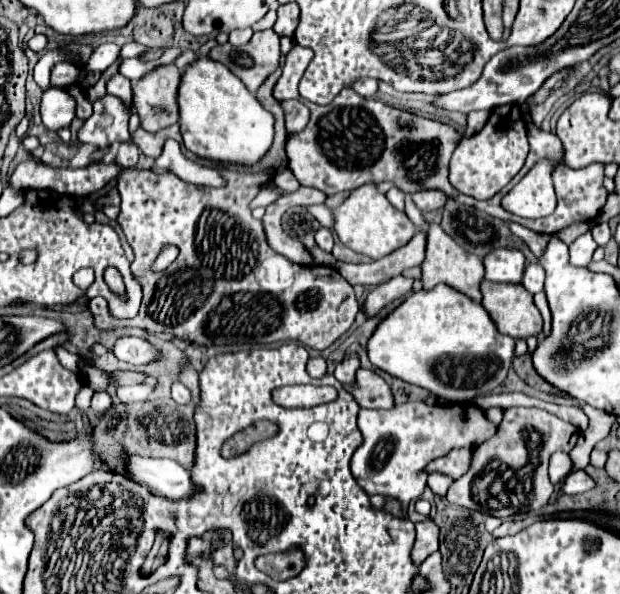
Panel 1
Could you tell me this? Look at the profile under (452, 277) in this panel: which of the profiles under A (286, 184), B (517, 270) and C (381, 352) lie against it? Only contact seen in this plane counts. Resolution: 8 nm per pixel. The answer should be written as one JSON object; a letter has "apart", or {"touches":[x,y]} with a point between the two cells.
{"A":"apart","B":{"touches":[483,268]},"C":{"touches":[454,289]}}

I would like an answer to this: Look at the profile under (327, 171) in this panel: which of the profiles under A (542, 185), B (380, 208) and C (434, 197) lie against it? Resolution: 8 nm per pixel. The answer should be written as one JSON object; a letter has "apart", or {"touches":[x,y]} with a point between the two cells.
{"A":{"touches":[507,209]},"B":{"touches":[362,185]},"C":{"touches":[432,189]}}

